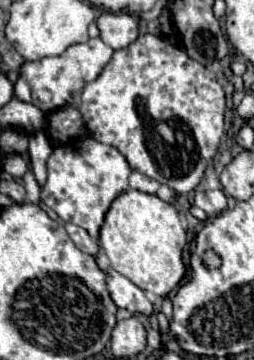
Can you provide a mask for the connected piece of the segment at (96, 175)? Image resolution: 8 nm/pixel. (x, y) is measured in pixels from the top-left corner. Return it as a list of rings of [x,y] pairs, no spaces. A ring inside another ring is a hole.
[[[84,138],[76,144],[56,146],[48,158],[48,180],[42,188],[42,204],[52,208],[62,220],[70,220],[82,226],[92,238],[100,236],[100,228],[106,220],[106,212],[112,202],[126,190],[132,168],[122,152],[114,146]]]

